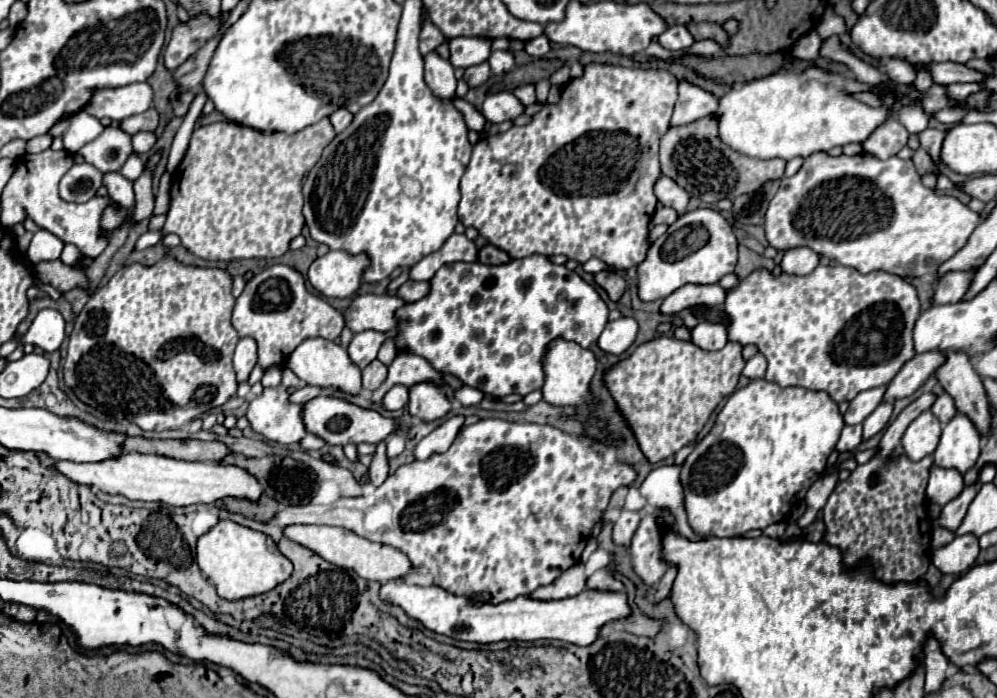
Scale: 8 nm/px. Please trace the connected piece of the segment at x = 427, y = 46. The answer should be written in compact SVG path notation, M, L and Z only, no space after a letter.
M428 15L425 17L425 23L421 28L421 35L419 35L419 49L423 55L427 55L429 51L435 51L439 45L449 43L449 39L431 23Z

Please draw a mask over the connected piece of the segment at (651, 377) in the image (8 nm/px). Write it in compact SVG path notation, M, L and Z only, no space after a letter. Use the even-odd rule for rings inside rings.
M657 335L603 375L611 397L623 401L617 403L617 409L633 429L637 445L649 463L663 461L691 443L713 409L735 391L745 367L741 349L741 345L727 343L719 351L703 351L691 341Z

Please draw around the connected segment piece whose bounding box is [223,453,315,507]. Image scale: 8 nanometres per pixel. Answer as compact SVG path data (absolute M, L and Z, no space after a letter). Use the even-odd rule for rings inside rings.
M233 453L231 457L225 457L223 463L239 465L239 467L247 469L249 473L253 473L253 475L259 479L259 483L263 485L265 493L267 493L269 497L273 497L281 507L289 507L289 505L307 505L307 503L311 503L315 477L313 477L313 473L309 471L307 465L297 463L297 461L291 459L291 457L275 457L275 455L271 457L271 455L269 455L269 457L257 459L257 457L245 457L245 455L241 455L241 453L237 453L237 455Z

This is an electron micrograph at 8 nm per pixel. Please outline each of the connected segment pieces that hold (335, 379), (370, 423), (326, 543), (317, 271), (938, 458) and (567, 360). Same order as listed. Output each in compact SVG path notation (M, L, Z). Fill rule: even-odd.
M309 337L303 341L285 361L285 367L291 369L303 383L315 385L315 387L337 387L345 393L359 393L361 391L361 371L351 365L351 359L347 357L347 351L323 337Z
M331 395L317 397L315 401L309 401L307 405L303 405L303 421L305 421L309 433L319 435L321 439L325 439L331 445L347 445L347 443L379 445L381 441L387 441L391 437L391 433L399 427L397 419L393 419L393 417L385 417L379 411L365 409L365 407L349 403L341 397L331 397Z
M291 525L283 531L291 541L315 551L317 555L321 555L325 561L343 567L343 569L353 569L359 577L369 579L369 581L379 581L379 583L387 583L387 581L395 581L395 579L403 579L411 569L411 561L405 553L401 553L399 549L391 547L391 545L383 545L383 543L373 543L367 541L363 537L359 537L357 533L351 533L349 529L343 527L329 527L329 525Z
M329 251L311 263L307 277L325 297L353 297L359 291L367 269L367 253L351 255L347 251Z
M957 413L941 433L941 441L933 453L935 465L965 473L981 453L981 435L965 413Z
M563 337L549 343L547 353L543 357L543 371L545 371L545 383L541 387L543 401L559 407L577 407L579 413L589 413L589 383L595 373L595 355L591 349L581 347L575 341L567 341Z

